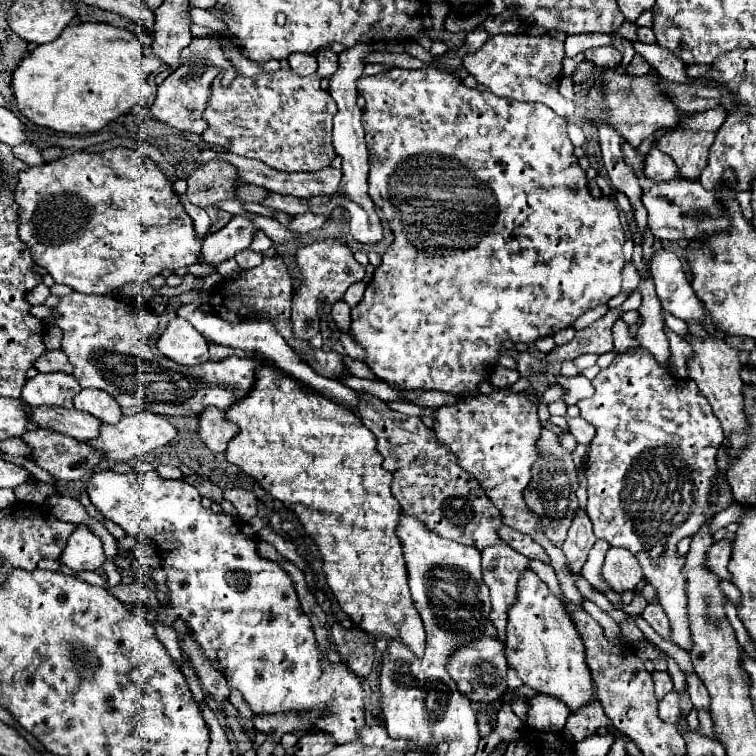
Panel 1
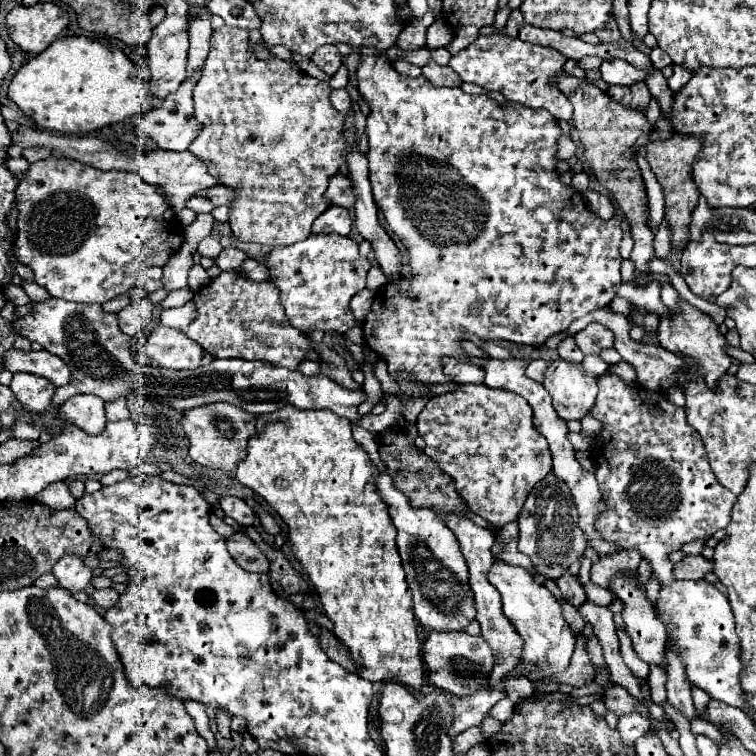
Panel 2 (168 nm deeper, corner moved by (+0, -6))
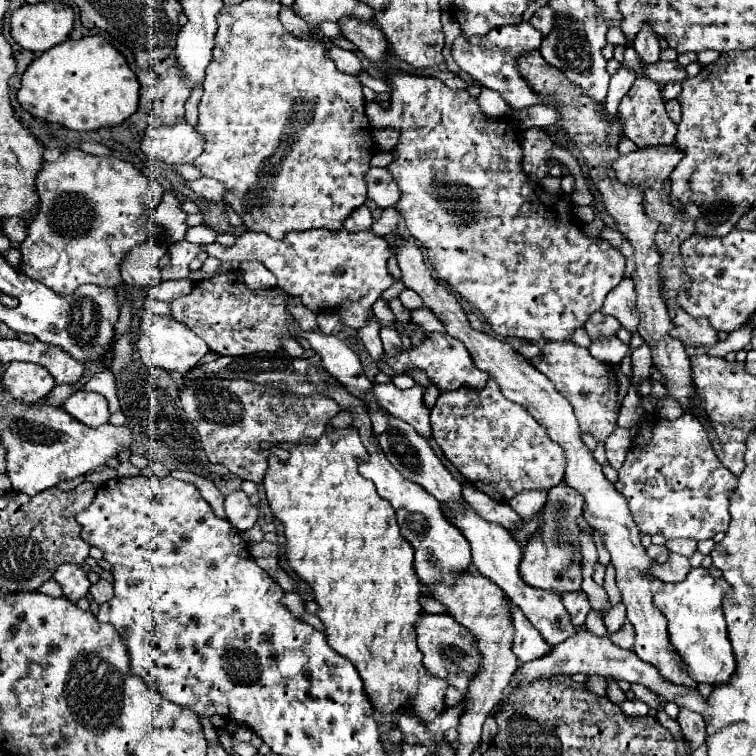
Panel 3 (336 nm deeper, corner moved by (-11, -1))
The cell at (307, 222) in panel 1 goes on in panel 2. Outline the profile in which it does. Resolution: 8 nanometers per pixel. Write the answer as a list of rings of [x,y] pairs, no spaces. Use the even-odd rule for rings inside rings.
[[[329,207],[325,213],[319,215],[319,219],[313,223],[315,233],[339,233],[349,235],[351,231],[351,213],[345,207]]]

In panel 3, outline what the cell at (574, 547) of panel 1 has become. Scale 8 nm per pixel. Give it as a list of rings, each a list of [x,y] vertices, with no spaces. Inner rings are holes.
[[[576,590],[576,592],[564,592],[562,594],[562,602],[566,606],[566,610],[572,616],[572,624],[574,626],[582,626],[588,612],[590,612],[590,604],[588,604],[588,596],[584,590]]]

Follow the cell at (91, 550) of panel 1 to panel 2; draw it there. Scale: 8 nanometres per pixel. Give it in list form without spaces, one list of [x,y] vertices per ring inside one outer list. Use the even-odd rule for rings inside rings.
[[[65,555],[59,559],[59,563],[53,567],[53,575],[59,581],[59,587],[67,589],[69,593],[83,591],[91,583],[91,569],[83,565],[79,555]]]

